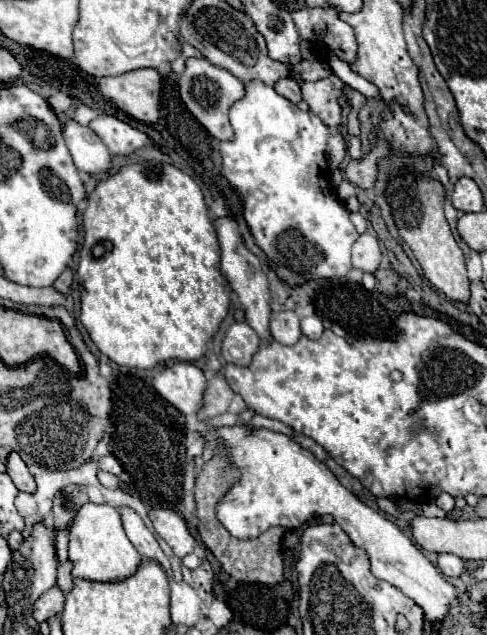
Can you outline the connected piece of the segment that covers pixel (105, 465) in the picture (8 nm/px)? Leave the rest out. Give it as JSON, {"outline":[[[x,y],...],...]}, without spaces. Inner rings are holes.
{"outline":[[[103,456],[99,458],[99,468],[105,470],[105,472],[111,472],[111,474],[119,474],[121,472],[121,464],[117,458],[113,456]]]}

